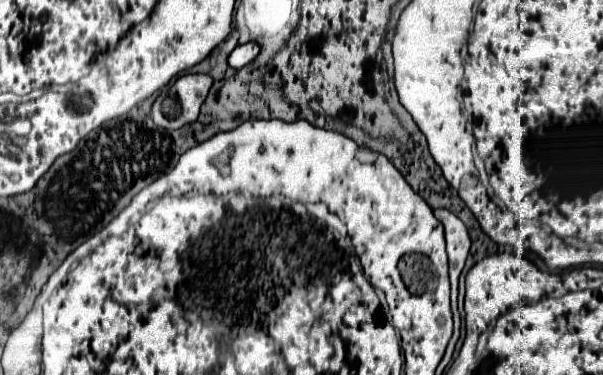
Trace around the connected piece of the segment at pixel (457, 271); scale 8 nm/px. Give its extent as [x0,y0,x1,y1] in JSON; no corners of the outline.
[433,208,471,316]

